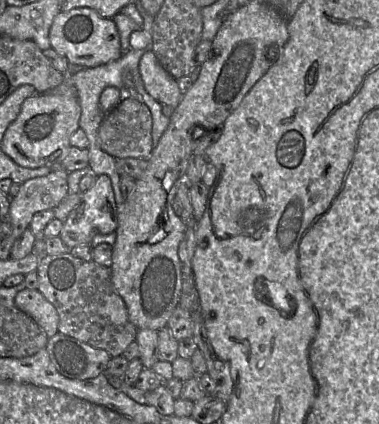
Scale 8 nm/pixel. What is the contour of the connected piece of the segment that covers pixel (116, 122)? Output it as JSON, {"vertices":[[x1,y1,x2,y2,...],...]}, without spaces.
{"vertices":[[134,98,122,100,102,120,99,130,100,148,110,156,117,158,147,159,153,151,152,141,152,115,149,108]]}

